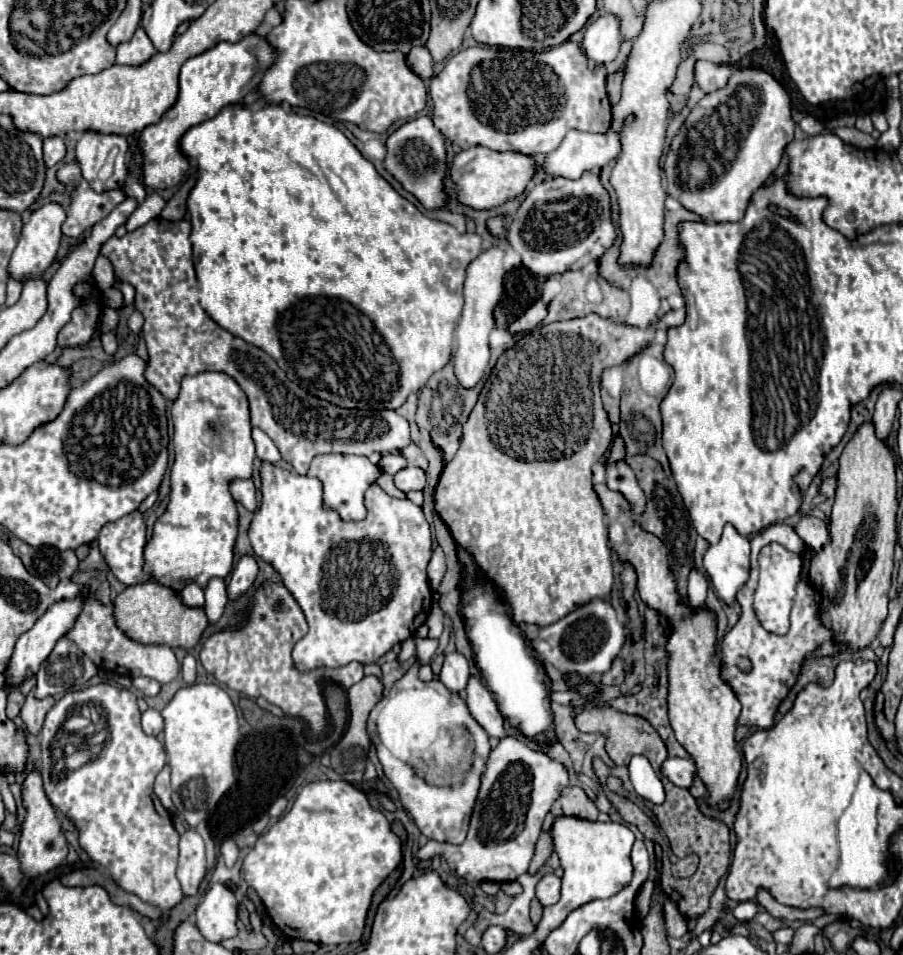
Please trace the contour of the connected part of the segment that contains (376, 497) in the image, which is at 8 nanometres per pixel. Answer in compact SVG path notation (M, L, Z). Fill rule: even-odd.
M261 464L261 494L263 494L263 502L259 506L259 510L253 516L251 528L249 528L249 540L251 546L255 550L255 556L265 560L267 564L271 564L275 568L275 572L281 576L283 584L287 586L287 590L293 594L293 598L297 600L297 604L301 606L307 622L309 622L309 632L295 644L293 648L293 660L295 664L299 664L299 668L319 668L319 666L329 666L329 668L337 668L337 666L345 666L349 662L361 662L361 664L371 664L375 660L379 660L381 656L385 656L395 644L411 638L417 628L427 620L429 610L431 610L431 586L427 580L427 564L431 558L431 530L429 524L421 512L419 506L415 506L411 500L399 500L393 498L389 494L385 494L377 484L373 484L369 488L367 494L367 502L369 502L369 516L361 522L343 522L339 520L339 515L335 510L327 510L322 506L322 484L316 478L309 476L299 476L293 472L287 472L283 468L277 468L273 464ZM377 548L383 548L383 552L387 552L389 556L389 568L387 568L387 560L377 560Z

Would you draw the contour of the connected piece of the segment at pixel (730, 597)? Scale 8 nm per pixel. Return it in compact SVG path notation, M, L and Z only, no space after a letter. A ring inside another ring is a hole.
M727 524L719 544L705 552L703 566L719 600L733 606L737 592L749 580L749 540Z

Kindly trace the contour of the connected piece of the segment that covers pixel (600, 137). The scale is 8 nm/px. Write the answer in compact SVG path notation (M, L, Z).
M571 130L567 132L567 136L563 138L563 142L559 144L559 148L551 154L545 156L545 166L543 172L549 178L579 178L583 172L597 172L601 170L607 162L615 160L621 152L621 144L619 144L619 134L615 132L607 132L607 134L593 134L593 132L579 132L579 130Z

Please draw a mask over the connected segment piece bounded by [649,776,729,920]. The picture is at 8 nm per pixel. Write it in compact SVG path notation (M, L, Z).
M661 776L661 782L665 786L665 802L659 806L649 804L651 812L657 816L661 830L669 838L671 850L673 852L695 852L701 862L699 868L693 876L689 878L673 878L673 876L661 876L661 888L663 892L677 902L681 914L689 918L697 918L709 910L709 900L721 880L721 876L727 874L729 868L729 828L723 822L717 822L713 818L705 818L699 808L695 798L689 794L689 790L679 788L671 784L665 776Z

